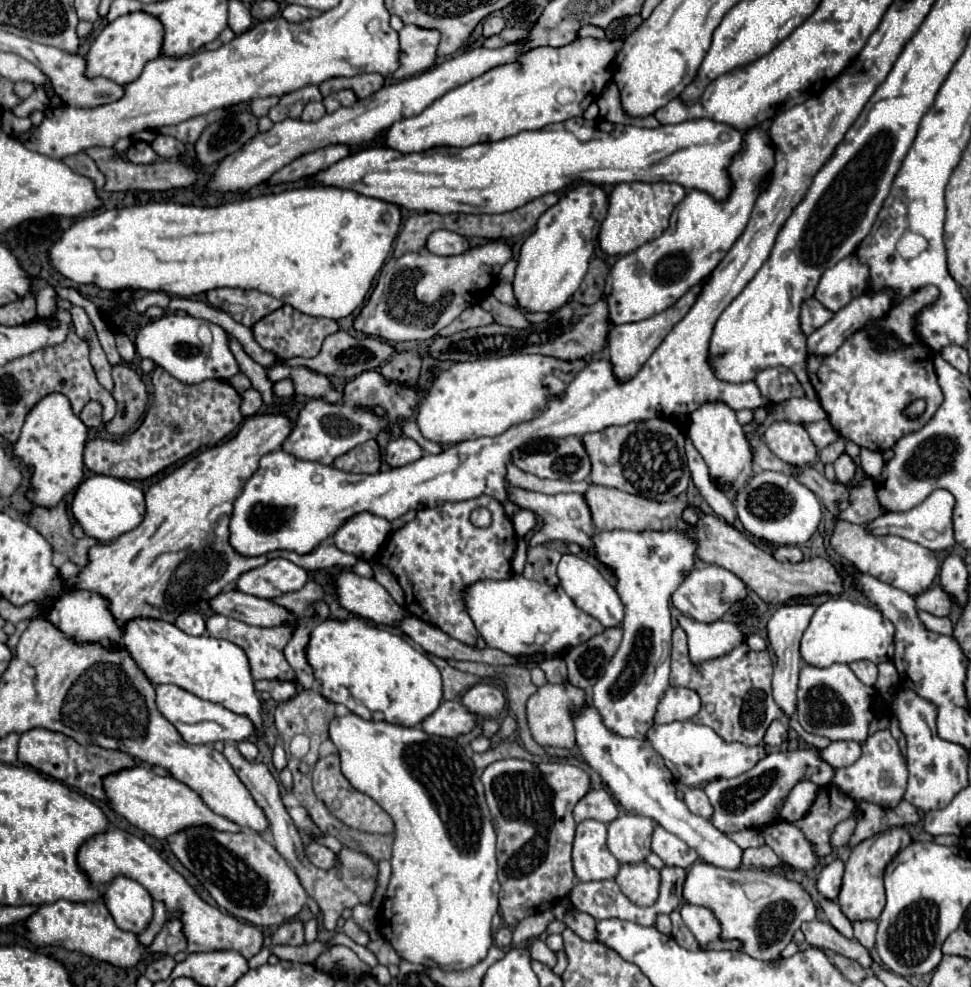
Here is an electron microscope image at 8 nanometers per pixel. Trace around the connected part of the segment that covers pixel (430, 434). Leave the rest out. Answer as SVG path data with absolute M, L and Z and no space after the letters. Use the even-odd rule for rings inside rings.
M506 355L500 359L454 363L434 379L422 397L416 415L418 429L428 441L444 447L466 439L500 435L508 427L536 417L548 397L562 393L584 367L586 363L580 359L566 363L542 355Z

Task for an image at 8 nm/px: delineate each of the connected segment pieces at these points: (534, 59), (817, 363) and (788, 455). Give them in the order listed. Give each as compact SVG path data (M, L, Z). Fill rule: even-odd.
M616 31L616 39L576 39L570 45L564 47L538 47L528 51L526 55L520 57L520 63L510 63L510 65L500 65L484 75L448 91L440 99L436 99L430 107L426 107L420 115L400 119L396 121L388 131L386 131L386 147L392 147L396 151L404 153L414 153L414 151L426 151L432 147L470 147L476 143L490 143L490 141L500 141L510 135L516 135L520 131L532 131L532 129L542 129L550 123L566 121L572 117L584 115L584 111L590 107L592 101L596 101L604 89L604 85L612 79L612 65L614 57L622 47L622 31ZM560 89L572 89L576 93L576 99L568 105L560 105L556 95Z
M928 285L914 291L910 297L896 303L884 319L876 323L880 331L890 337L898 339L900 347L892 349L878 343L870 335L870 327L864 327L850 335L836 353L832 355L808 355L806 371L810 383L818 395L820 405L828 413L830 423L836 431L844 437L854 441L858 447L866 447L872 451L886 451L890 449L900 437L918 431L924 427L930 417L936 413L940 403L944 401L944 393L938 385L936 371L934 371L934 351L920 341L916 333L916 319L918 315L936 303L938 289ZM912 399L926 399L926 411L920 419L906 419L902 409Z
M790 421L772 423L764 433L764 443L778 459L790 465L808 465L818 455L806 429Z

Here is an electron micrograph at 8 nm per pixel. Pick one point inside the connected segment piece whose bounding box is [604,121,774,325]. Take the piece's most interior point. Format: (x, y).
(645, 282)

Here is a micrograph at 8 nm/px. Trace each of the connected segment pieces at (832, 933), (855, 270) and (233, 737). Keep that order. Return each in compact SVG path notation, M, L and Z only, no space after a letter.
M810 921L810 923L802 923L802 931L806 935L806 943L818 949L830 949L838 955L844 955L848 959L856 959L866 971L872 971L872 957L868 953L866 947L860 945L858 939L850 939L844 937L840 931L836 931L830 923L824 921Z
M848 255L820 277L814 297L824 307L836 313L852 301L852 287L854 287L854 297L858 297L866 293L868 281L870 281L868 265L860 263L856 255Z
M156 685L158 711L178 729L186 743L214 743L214 741L244 741L254 735L254 725L248 717L236 715L222 705L204 701L176 685Z

